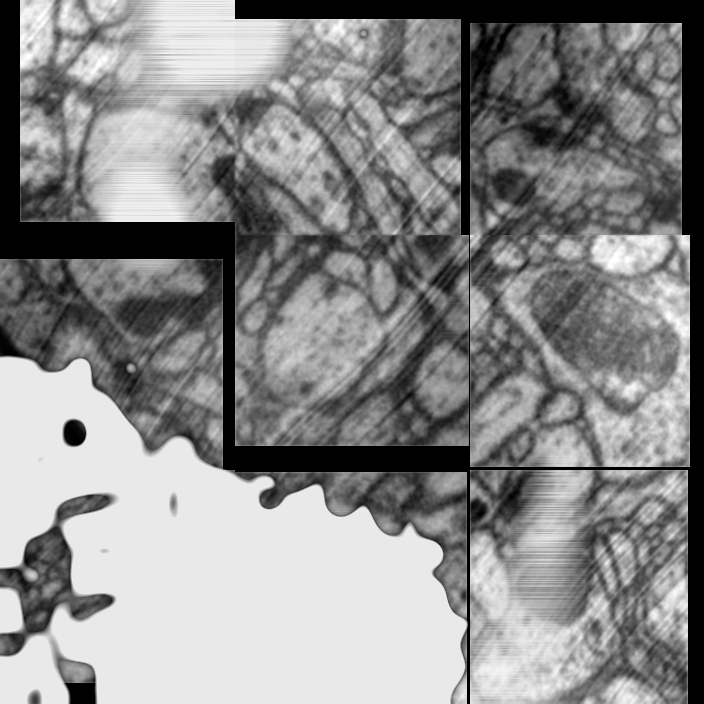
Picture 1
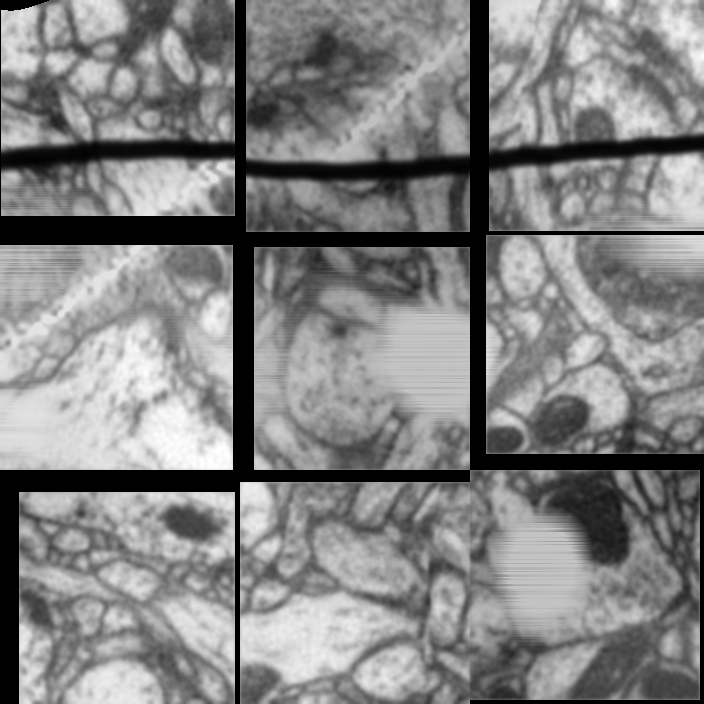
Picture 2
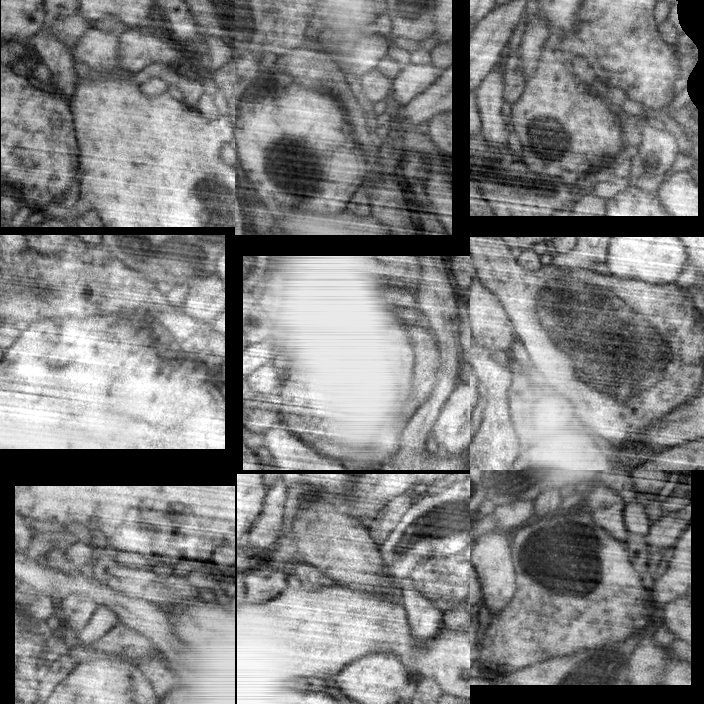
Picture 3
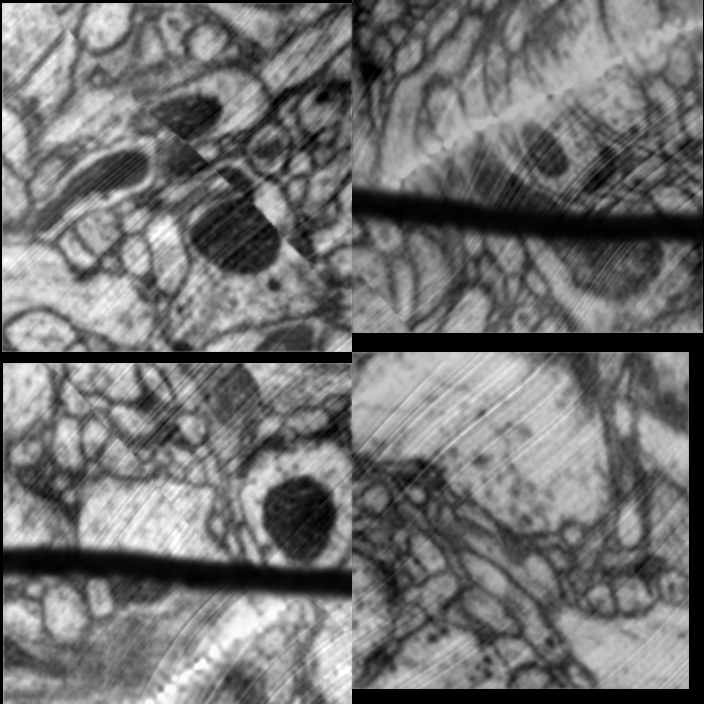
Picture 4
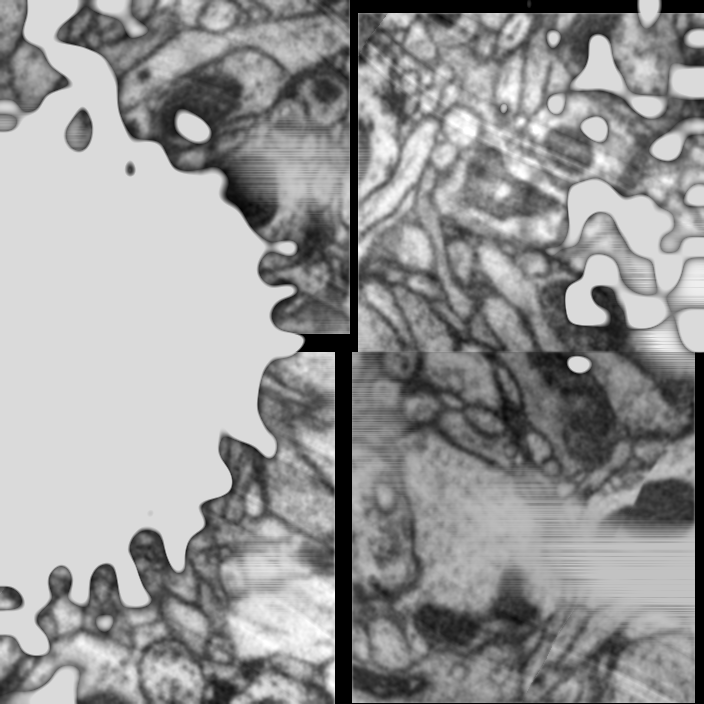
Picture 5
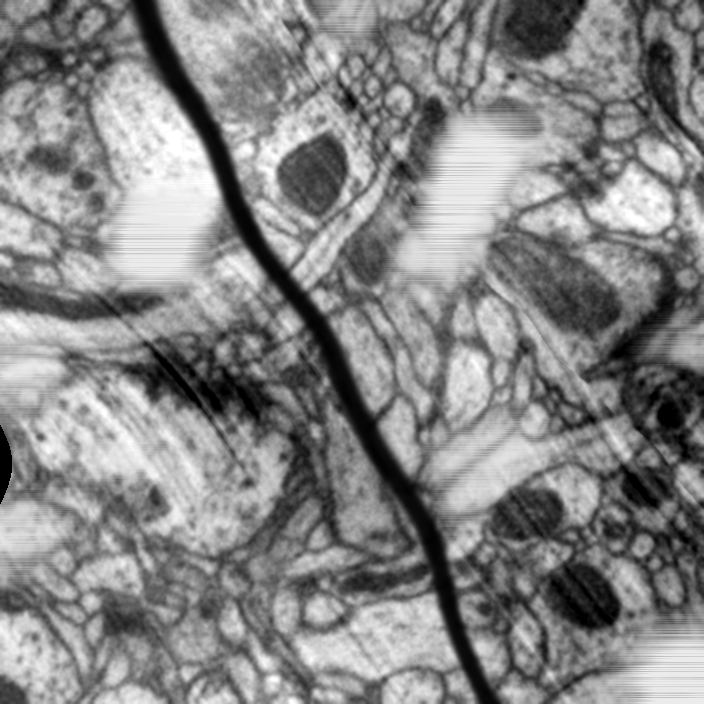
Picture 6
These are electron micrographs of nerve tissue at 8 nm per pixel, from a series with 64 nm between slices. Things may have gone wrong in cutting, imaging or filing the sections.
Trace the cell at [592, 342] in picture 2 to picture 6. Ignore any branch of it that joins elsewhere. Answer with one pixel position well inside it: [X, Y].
[536, 422]

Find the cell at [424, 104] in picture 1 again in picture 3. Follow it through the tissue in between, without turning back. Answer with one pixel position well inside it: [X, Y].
[410, 84]

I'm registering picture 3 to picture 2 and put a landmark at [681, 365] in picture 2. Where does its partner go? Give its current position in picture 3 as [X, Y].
[655, 432]

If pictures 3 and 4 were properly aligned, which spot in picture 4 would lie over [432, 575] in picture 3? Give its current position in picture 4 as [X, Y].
[91, 228]

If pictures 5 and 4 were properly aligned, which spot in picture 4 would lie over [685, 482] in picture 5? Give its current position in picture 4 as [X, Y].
[322, 472]

